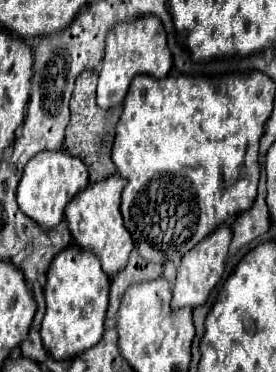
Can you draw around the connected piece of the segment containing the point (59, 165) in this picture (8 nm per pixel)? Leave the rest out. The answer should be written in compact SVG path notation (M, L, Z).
M65 150L41 152L35 158L31 158L25 166L25 172L17 186L17 202L19 202L19 208L31 220L37 220L41 228L55 228L65 216L67 202L73 200L87 186L89 186L87 166L81 160L75 160Z

